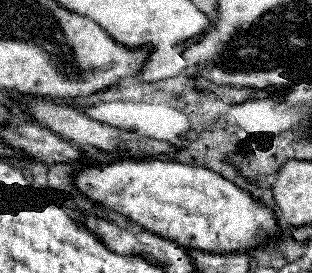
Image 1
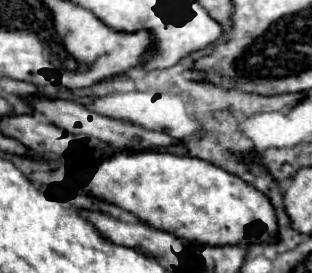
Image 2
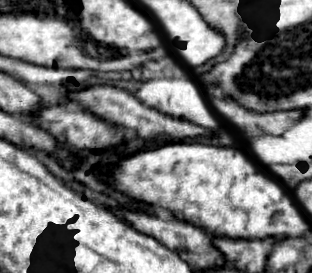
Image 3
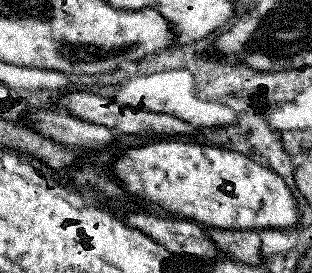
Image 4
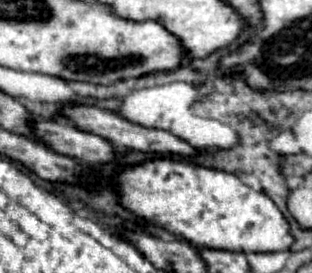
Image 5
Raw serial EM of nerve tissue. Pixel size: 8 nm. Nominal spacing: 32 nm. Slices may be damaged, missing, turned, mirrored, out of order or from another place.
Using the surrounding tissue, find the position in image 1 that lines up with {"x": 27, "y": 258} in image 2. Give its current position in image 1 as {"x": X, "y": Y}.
{"x": 35, "y": 267}

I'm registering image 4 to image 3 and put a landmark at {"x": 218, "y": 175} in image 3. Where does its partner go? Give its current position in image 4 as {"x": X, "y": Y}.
{"x": 197, "y": 172}

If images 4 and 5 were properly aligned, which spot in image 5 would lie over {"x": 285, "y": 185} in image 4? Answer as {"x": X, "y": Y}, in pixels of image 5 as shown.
{"x": 274, "y": 209}

